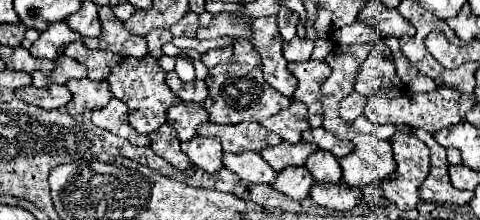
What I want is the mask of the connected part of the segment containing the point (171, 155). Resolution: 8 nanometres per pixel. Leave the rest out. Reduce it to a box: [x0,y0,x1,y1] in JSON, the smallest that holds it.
[150,124,190,170]

